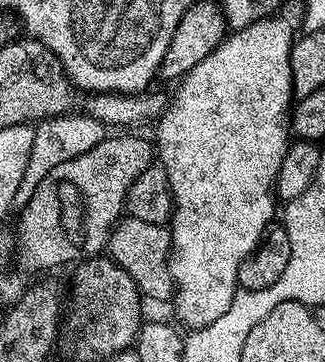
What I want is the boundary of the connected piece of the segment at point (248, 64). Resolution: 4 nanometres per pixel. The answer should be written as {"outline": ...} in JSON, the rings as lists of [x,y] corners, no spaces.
{"outline":[[[262,16],[234,29],[232,34],[219,44],[219,48],[211,52],[211,56],[199,60],[199,64],[195,64],[195,68],[191,68],[191,72],[187,72],[184,78],[176,83],[177,91],[174,92],[173,98],[171,94],[171,105],[156,123],[158,126],[155,146],[159,153],[159,165],[167,172],[169,191],[173,194],[169,271],[173,273],[175,293],[171,299],[171,307],[173,306],[174,312],[177,313],[176,321],[189,330],[201,330],[207,324],[215,324],[215,320],[219,320],[219,316],[223,316],[223,312],[231,308],[231,300],[239,289],[237,285],[239,264],[243,264],[243,260],[255,248],[255,244],[259,244],[259,236],[263,236],[265,229],[274,221],[275,180],[279,176],[279,164],[283,164],[283,156],[287,156],[291,145],[291,111],[295,105],[291,72],[294,41],[293,26],[285,18]]]}

